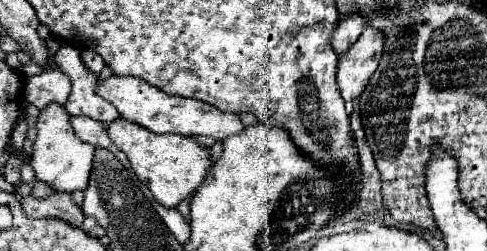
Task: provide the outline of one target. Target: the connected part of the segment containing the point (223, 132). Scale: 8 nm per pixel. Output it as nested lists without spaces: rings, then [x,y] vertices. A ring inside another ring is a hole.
[[[110,76],[106,80],[98,80],[96,84],[96,94],[102,96],[104,100],[112,102],[120,116],[140,124],[148,130],[152,130],[154,134],[168,134],[168,132],[178,132],[184,136],[210,136],[214,140],[224,140],[232,134],[240,134],[244,130],[244,124],[240,122],[238,114],[232,112],[222,112],[216,110],[214,106],[206,104],[206,102],[198,102],[198,100],[188,100],[188,98],[178,98],[178,96],[170,96],[170,94],[162,94],[158,88],[150,86],[148,82],[136,78],[136,76]]]

